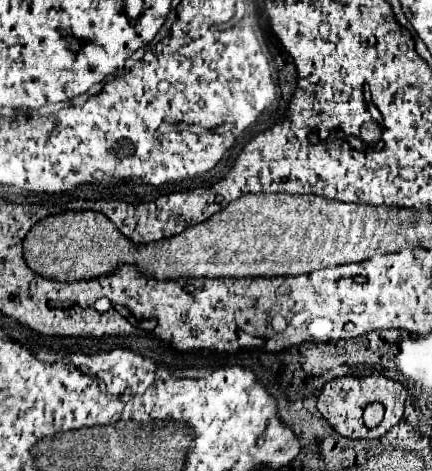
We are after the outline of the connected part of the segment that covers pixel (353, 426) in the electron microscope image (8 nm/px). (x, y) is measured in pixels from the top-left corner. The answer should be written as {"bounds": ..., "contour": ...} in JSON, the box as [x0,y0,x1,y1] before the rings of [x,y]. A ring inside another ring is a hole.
{"bounds":[317,376,407,438],"contour":[[[343,376],[343,378],[335,378],[331,382],[327,382],[317,398],[317,408],[323,414],[323,418],[343,436],[347,438],[381,438],[385,432],[389,432],[403,416],[403,404],[405,404],[407,392],[405,388],[395,382],[389,380],[385,376],[367,376],[367,378],[353,378],[353,376]],[[371,402],[383,402],[385,406],[385,418],[377,428],[367,428],[363,424],[363,410],[367,404]]]}

